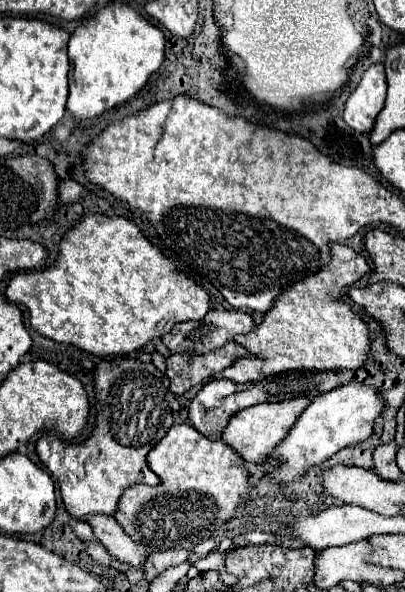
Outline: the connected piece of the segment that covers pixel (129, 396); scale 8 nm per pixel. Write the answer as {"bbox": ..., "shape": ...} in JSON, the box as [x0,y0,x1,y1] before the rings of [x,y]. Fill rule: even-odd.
{"bbox":[30,332,180,520],"shape":[[[34,332],[32,338],[36,340],[36,346],[30,348],[30,354],[36,352],[42,360],[74,374],[96,402],[96,424],[86,440],[76,444],[52,438],[52,434],[42,434],[36,440],[38,458],[58,480],[64,506],[72,518],[86,520],[92,512],[112,516],[124,488],[134,484],[158,486],[160,478],[148,468],[146,456],[174,424],[174,412],[180,410],[180,404],[170,392],[168,378],[154,364],[144,364],[128,356],[102,360],[84,350],[76,350],[74,346],[56,344]]]}

